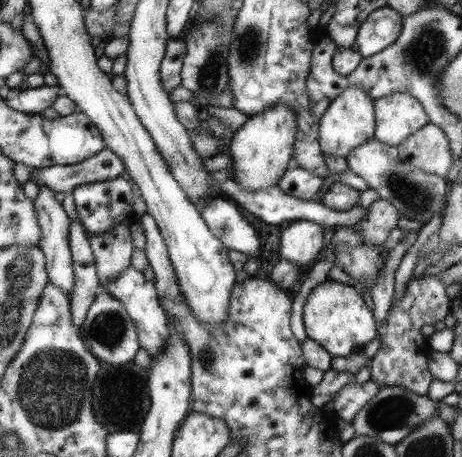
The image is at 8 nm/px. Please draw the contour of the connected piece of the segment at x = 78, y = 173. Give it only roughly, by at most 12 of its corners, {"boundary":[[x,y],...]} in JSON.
{"boundary":[[104,147],[77,164],[32,169],[29,181],[68,193],[116,179],[124,162]]}

